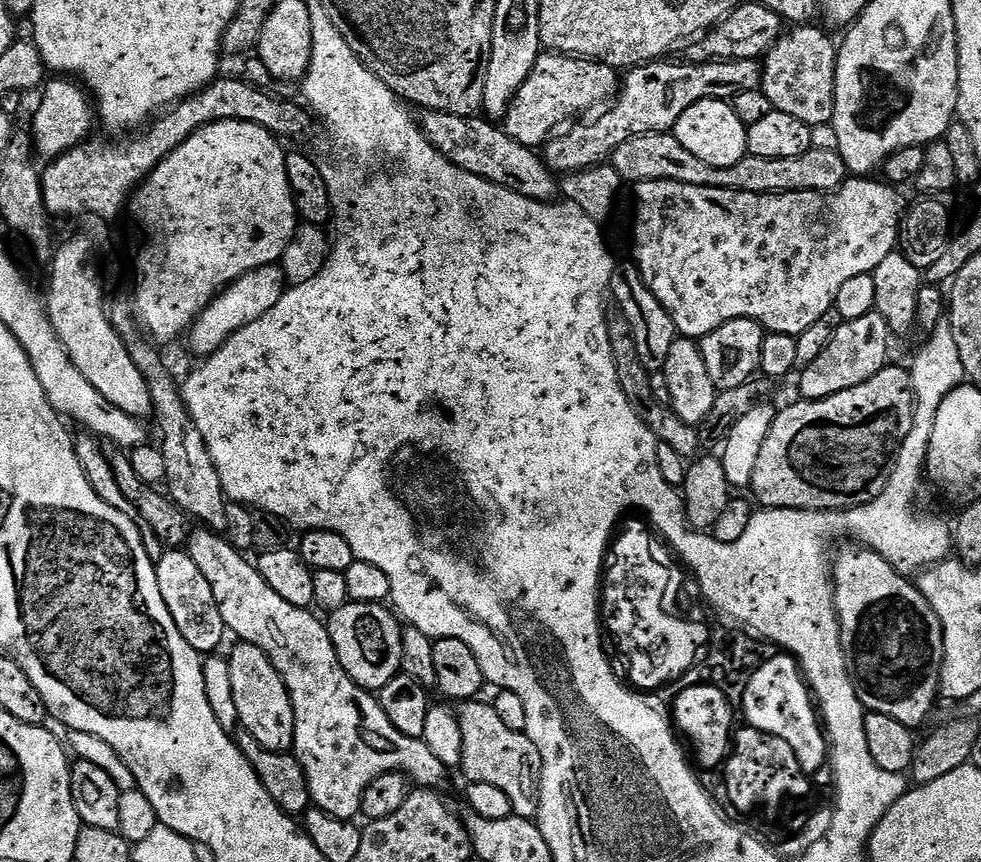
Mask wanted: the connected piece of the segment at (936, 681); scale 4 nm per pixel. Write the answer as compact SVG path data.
M848 547L852 548L835 553L832 582L836 590L836 617L852 685L868 712L886 714L898 718L907 728L919 729L919 724L927 722L940 696L940 667L944 657L944 631L940 619L919 587L913 581L911 584L905 573L894 570L886 558L871 548Z

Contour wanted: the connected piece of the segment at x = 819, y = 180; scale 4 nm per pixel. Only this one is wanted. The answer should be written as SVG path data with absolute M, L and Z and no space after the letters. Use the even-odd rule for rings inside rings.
M651 132L645 136L630 138L610 157L610 164L616 168L624 182L642 180L673 180L707 188L738 188L742 192L835 192L850 173L839 151L818 150L812 147L798 158L767 160L757 156L744 156L734 166L715 168L702 158L694 158L675 134Z

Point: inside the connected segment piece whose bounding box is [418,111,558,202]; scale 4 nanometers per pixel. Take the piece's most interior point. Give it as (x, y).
(477, 145)

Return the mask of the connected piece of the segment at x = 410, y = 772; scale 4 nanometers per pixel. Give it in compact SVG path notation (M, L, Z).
M204 526L197 528L197 532L195 529L187 537L186 551L201 570L203 577L210 582L227 631L232 636L236 635L237 641L262 649L288 688L294 706L294 755L308 775L312 804L334 818L352 820L356 815L361 815L360 803L366 786L370 786L374 778L387 772L403 772L413 785L421 788L440 786L446 772L445 764L434 758L430 746L426 746L423 739L415 740L398 731L390 718L386 718L379 699L367 688L359 688L348 677L346 670L338 662L338 654L334 650L327 623L315 611L286 602L286 598L282 598L282 594L275 592L266 582L266 578L262 578L259 567L253 561L251 564L244 557L247 555L234 547L221 533L220 537L216 533L219 531L209 530Z

